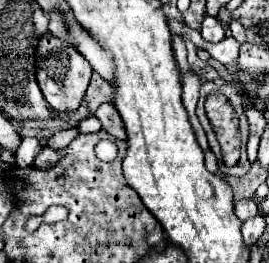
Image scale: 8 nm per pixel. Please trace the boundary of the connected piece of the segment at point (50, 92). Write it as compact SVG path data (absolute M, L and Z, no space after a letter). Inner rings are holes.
M49 33L39 41L35 59L37 59L37 81L39 81L39 87L41 87L47 103L51 105L51 109L59 111L59 113L77 111L77 107L81 105L83 95L87 91L91 73L93 73L91 65L85 61L85 57Z

